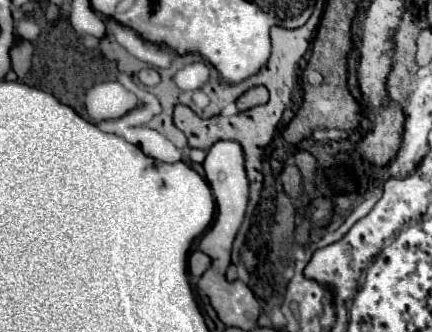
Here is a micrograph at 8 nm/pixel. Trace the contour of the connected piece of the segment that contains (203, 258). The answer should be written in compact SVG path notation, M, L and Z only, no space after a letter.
M192 252L192 256L190 256L190 274L194 276L194 278L200 278L202 276L202 272L206 270L210 266L210 258L204 254L204 252Z

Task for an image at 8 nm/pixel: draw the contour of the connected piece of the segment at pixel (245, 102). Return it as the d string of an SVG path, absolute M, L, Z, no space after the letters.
M254 86L236 100L236 108L244 112L244 110L250 110L252 106L260 106L266 102L268 102L268 90L264 86Z

